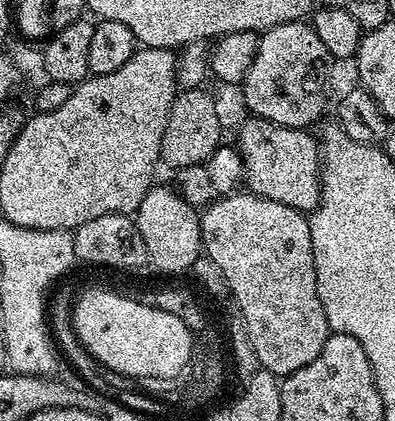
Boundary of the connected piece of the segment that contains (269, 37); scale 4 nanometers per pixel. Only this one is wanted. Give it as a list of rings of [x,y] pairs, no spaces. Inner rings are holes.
[[[291,20],[259,33],[258,52],[242,85],[244,104],[253,117],[269,120],[278,126],[307,129],[324,112],[324,95],[328,92],[328,64],[330,57],[326,46],[314,34],[311,23],[304,20]]]

